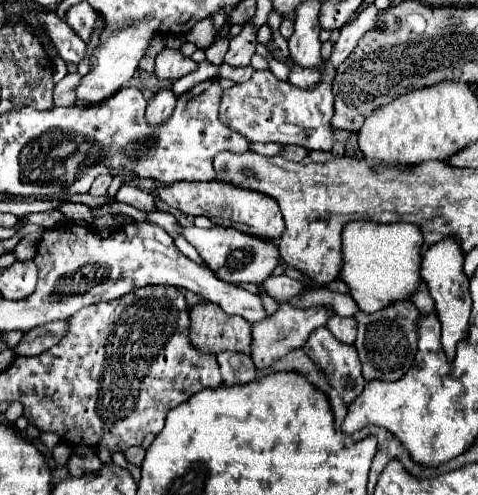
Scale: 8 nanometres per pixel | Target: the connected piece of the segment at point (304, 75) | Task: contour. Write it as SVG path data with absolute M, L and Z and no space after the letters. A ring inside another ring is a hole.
M290 56L286 60L286 66L290 68L290 82L298 88L310 88L314 84L318 84L318 78L320 78L320 70L318 68L304 68L300 64L296 64Z

